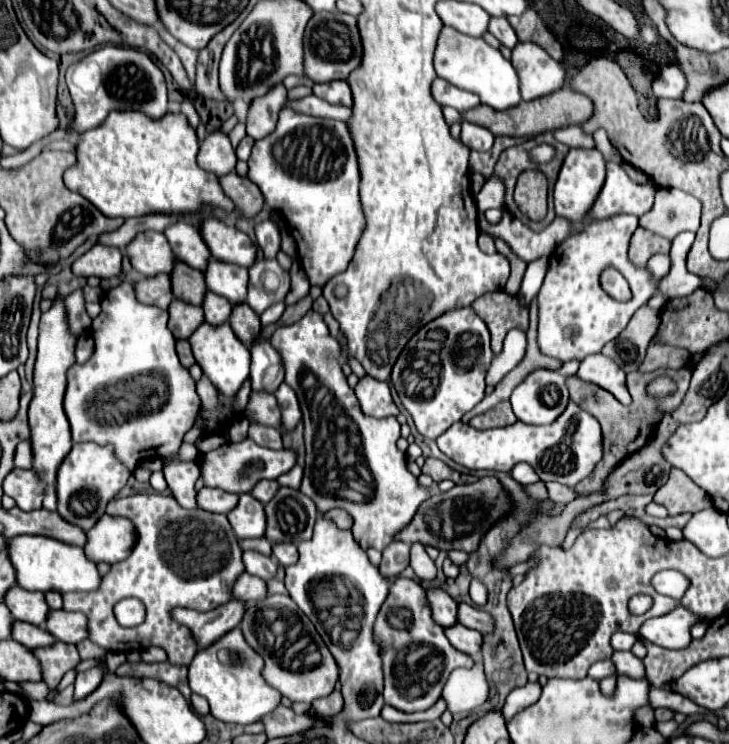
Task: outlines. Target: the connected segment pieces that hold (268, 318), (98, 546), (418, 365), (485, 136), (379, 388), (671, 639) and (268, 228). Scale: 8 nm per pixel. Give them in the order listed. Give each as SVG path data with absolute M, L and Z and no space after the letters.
M283 302L273 304L271 308L267 308L267 310L261 314L261 322L263 322L263 324L273 324L273 322L277 322L277 320L281 318L283 310L285 310L285 304L283 304Z
M105 514L87 532L87 544L83 550L93 562L115 564L129 556L135 544L135 528L127 518L117 518Z
M473 308L451 310L425 324L399 354L391 380L411 412L417 430L425 438L437 438L451 424L459 422L485 396L485 372L493 360L487 324Z
M461 122L461 142L471 150L491 150L493 134L483 126Z
M365 374L363 378L359 378L359 382L355 386L355 394L359 398L361 410L369 416L385 418L385 416L399 414L399 408L395 406L393 398L391 398L391 390L389 390L387 382L375 380Z
M675 608L675 612L669 612L667 616L645 620L639 632L643 638L647 638L649 642L653 642L657 646L667 649L683 649L691 642L691 628L699 622L707 622L707 620L699 620L699 616L691 616L691 612L687 612L687 608Z
M265 220L255 228L255 234L257 234L257 242L265 258L275 258L279 252L279 242L281 242L277 226L271 220Z

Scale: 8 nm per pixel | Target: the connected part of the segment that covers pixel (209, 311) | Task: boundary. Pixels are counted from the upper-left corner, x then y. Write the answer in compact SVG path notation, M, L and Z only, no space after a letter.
M207 292L203 300L203 310L205 310L205 320L209 324L223 324L229 320L231 314L231 302L223 300L223 296L215 296L215 292Z

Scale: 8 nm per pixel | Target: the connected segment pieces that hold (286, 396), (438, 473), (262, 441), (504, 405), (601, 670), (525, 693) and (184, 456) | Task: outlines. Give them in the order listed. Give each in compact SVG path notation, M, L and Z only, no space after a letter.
M281 384L275 390L275 398L279 402L281 416L283 416L283 428L281 428L281 432L285 434L285 432L295 430L295 426L301 420L301 410L299 410L299 402L297 402L295 392L291 388L287 388L287 384Z
M425 458L425 464L423 464L421 470L423 470L423 474L429 474L435 484L439 484L441 480L453 480L455 484L465 484L465 482L475 480L473 476L463 476L463 474L451 470L447 464L443 464L437 458Z
M259 422L249 424L249 438L253 442L257 442L259 446L265 446L265 448L273 448L273 450L283 448L281 432L277 428L267 428L267 426L259 424Z
M503 400L503 402L499 402L495 408L491 408L491 410L483 412L483 414L471 418L471 420L469 420L469 426L477 428L477 430L479 430L479 428L497 428L497 426L513 424L515 420L517 420L517 418L515 418L515 414L513 414L513 410L511 410L509 400Z
M601 660L601 662L595 662L591 668L589 668L589 676L593 680L603 680L607 676L613 676L615 674L615 666L611 660Z
M527 682L521 688L515 688L503 706L505 720L511 720L519 710L523 710L527 704L533 704L541 696L541 684L539 682Z
M181 444L179 452L175 454L177 460L197 460L199 458L199 450L195 444Z

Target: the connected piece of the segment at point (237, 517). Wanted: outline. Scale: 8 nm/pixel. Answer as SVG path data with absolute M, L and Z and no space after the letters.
M251 494L239 496L237 506L227 514L237 538L257 538L265 534L263 504Z

